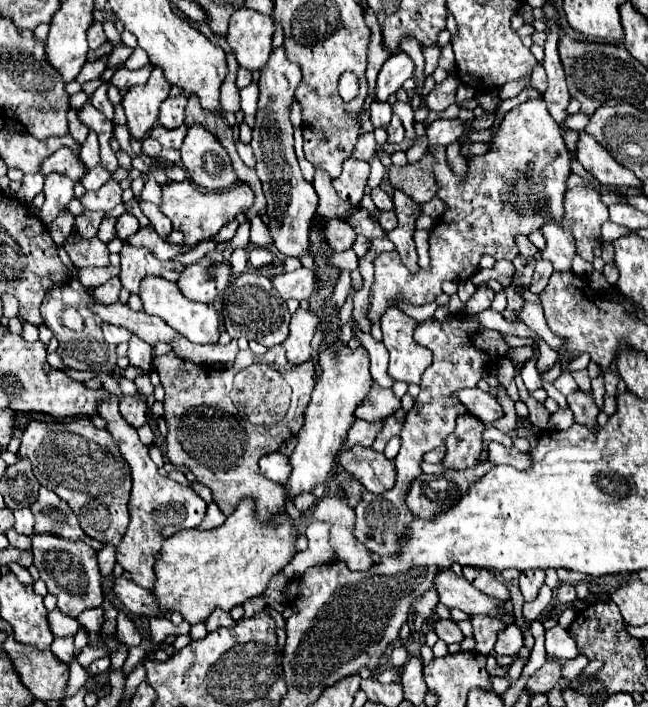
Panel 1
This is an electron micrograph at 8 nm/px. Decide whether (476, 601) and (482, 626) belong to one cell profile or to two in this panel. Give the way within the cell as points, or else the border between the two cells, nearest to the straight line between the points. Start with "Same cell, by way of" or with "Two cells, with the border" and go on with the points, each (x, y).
Two cells, with the border (471, 616), (488, 615), (489, 617), (500, 618), (500, 620), (504, 622), (506, 626)

